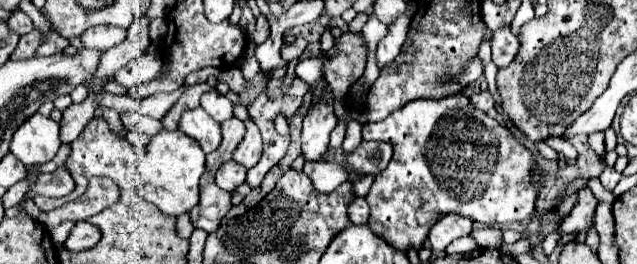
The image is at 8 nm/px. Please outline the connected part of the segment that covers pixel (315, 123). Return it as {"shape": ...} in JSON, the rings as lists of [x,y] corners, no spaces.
{"shape":[[[327,88],[329,106],[321,106],[321,110],[309,110],[301,130],[301,156],[305,162],[319,162],[327,158],[329,134],[335,128],[335,112],[333,112],[333,94]]]}

